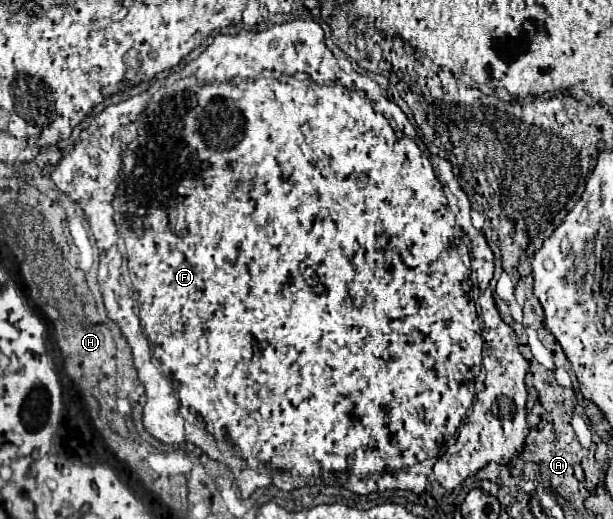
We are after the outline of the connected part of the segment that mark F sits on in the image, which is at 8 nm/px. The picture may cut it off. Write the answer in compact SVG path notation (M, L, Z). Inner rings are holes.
M294 20L294 22L286 22L286 24L278 24L278 26L272 26L272 28L268 28L268 30L262 30L262 32L240 32L240 34L236 34L236 36L230 36L230 34L226 34L226 36L224 36L224 34L216 34L216 36L214 36L214 42L212 42L212 44L210 44L210 46L208 46L208 48L206 48L206 50L204 50L204 52L202 52L202 54L200 54L200 56L198 56L198 58L196 58L196 60L192 60L192 62L188 62L188 64L186 64L186 66L184 66L184 68L182 68L182 70L180 70L180 72L174 72L174 80L168 80L168 78L162 78L162 80L156 80L156 82L154 82L154 84L152 84L152 86L150 86L150 88L148 88L148 90L146 90L146 92L144 92L144 94L138 94L138 96L134 96L134 98L128 98L128 100L124 100L124 102L120 102L120 104L114 104L114 106L106 106L106 108L104 108L104 110L102 110L102 112L100 112L100 114L98 114L98 116L94 116L94 120L92 120L92 122L90 122L90 132L92 132L92 134L90 134L90 138L88 138L88 140L80 140L80 142L78 142L78 144L76 144L76 146L74 146L74 148L72 148L72 150L70 150L70 152L68 152L68 156L64 156L64 158L62 158L62 160L60 160L60 164L58 164L58 166L56 166L56 170L54 170L54 172L52 172L52 180L54 180L54 184L56 184L56 186L58 186L58 190L60 190L60 192L62 192L62 194L66 194L66 196L68 196L68 198L72 198L72 200L74 200L74 202L78 202L78 206L80 206L80 208L82 208L82 210L84 210L84 214L86 214L86 220L88 220L88 224L90 224L90 230L92 230L92 234L94 234L94 238L96 238L96 246L98 246L98 250L100 250L100 266L98 266L98 282L100 282L100 290L102 290L102 296L104 296L104 304L106 304L106 312L108 312L108 318L110 318L110 320L114 320L114 322L116 322L116 324L118 324L118 326L120 326L120 330L122 330L122 334L124 334L124 336L126 336L126 340L128 340L128 344L130 344L130 348L132 348L132 356L134 356L134 364L136 364L136 370L138 370L138 376L140 376L140 382L142 382L142 384L144 384L144 388L146 388L146 398L148 398L148 400L146 400L146 406L144 406L144 428L146 428L146 432L148 432L148 434L150 434L150 436L154 436L154 438L156 438L156 440L160 440L160 442L164 442L164 444L180 444L180 442L192 442L192 444L196 444L196 446L198 446L198 448L202 448L202 450L204 450L204 452L206 452L206 454L208 454L208 456L210 456L210 458L214 458L214 460L220 460L220 462L224 462L224 464L226 464L226 466L228 466L228 468L230 468L230 470L232 470L232 472L234 472L234 476L236 476L236 482L238 482L238 488L240 488L240 492L242 492L242 498L248 498L248 496L250 496L250 494L252 494L252 492L254 492L254 490L256 490L256 488L262 488L262 486L270 486L270 484L272 484L272 486L278 486L278 488L280 488L280 490L294 490L294 488L298 488L298 486L304 486L304 484L340 484L340 486L344 486L344 488L348 488L348 490L350 490L350 492L358 492L358 494L370 494L370 492L376 492L376 490L378 490L378 492L382 492L382 490L398 490L398 488L404 488L404 490L412 490L412 492L416 492L416 494L422 494L422 492L426 492L426 488L432 488L432 492L434 492L434 490L438 490L438 488L442 488L442 490L444 490L444 492L452 492L452 490L454 490L454 488L456 488L456 486L460 486L460 482L464 482L464 478L468 478L468 476L472 476L472 474L476 474L476 472L478 472L478 470L480 470L480 468L484 468L484 466L486 466L486 464L488 464L488 462L498 462L498 464L508 464L508 462L510 462L510 460L512 460L512 456L514 456L514 454L518 454L518 452L520 452L520 450L522 450L522 444L524 444L524 438L526 438L526 434L528 434L528 426L526 426L526 386L524 386L524 376L526 376L526 372L528 372L528 360L526 360L526 358L524 358L524 356L522 356L522 354L520 354L520 350L518 350L518 348L516 348L516 342L514 342L514 330L512 330L512 328L510 328L510 326L506 326L506 324L504 324L504 320L502 320L502 318L501 318L501 317L500 317L500 314L499 314L499 311L498 311L498 309L497 309L497 308L496 308L496 304L495 304L495 300L494 300L494 297L493 297L493 294L492 294L492 290L490 290L490 280L492 280L492 278L493 278L493 275L494 275L494 256L492 256L492 250L490 250L490 246L488 246L488 242L486 242L486 238L484 238L484 236L482 236L482 234L480 234L480 232L478 232L478 230L474 230L474 226L472 226L472 218L470 218L470 226L462 226L462 232L464 232L464 234L462 234L462 232L460 232L460 226L458 226L458 224L456 224L456 220L454 220L454 212L452 212L452 210L450 210L450 206L448 206L448 202L446 202L446 196L444 196L444 192L442 192L442 184L440 184L440 182L438 182L438 180L436 180L436 174L434 174L434 168L432 168L432 164L430 164L430 160L428 160L428 154L426 154L426 152L422 152L422 150L420 150L420 148L426 148L426 146L424 146L424 144L422 144L422 140L420 140L420 138L418 138L418 136L416 136L416 130L414 130L414 126L412 126L412 124L410 124L410 122L408 122L408 118L406 118L406 114L404 114L404 112L402 112L402 110L400 110L400 108L398 108L398 106L396 106L396 104L394 104L394 102L390 102L390 100L388 100L388 98L384 98L384 96L382 96L382 92L380 92L380 86L378 86L378 84L376 84L376 82L374 82L374 80L372 80L372 78L370 78L370 76L366 76L366 74L358 74L358 72L350 72L350 74L348 74L348 72L344 72L344 70L340 70L340 66L338 66L338 62L336 62L336 58L334 58L334 54L332 54L332 52L330 52L330 50L328 50L328 48L326 48L326 42L324 42L324 30L322 30L322 26L320 26L320 24L318 24L318 22L314 22L314 20ZM186 76L194 76L194 78L196 78L196 80L198 80L198 84L204 84L204 86L192 86L192 82L186 82L186 80L178 80L178 78L186 78ZM114 192L116 192L116 200L118 200L118 208L120 208L120 214L122 214L122 220L120 220L120 228L118 228L118 232L120 232L120 234L122 234L122 238L124 238L124 244L126 244L126 258L128 258L128 268L130 268L130 278L132 278L132 284L134 284L134 288L136 288L136 292L138 292L138 298L136 298L136 292L134 292L134 288L132 288L132 286L130 286L130 278L128 278L128 268L126 268L126 262L124 262L124 256L122 256L122 254L120 254L120 250L118 250L118 232L116 232L116 224L114 224L114 206L112 206L112 200L114 200ZM472 288L478 288L478 290L480 290L480 296L478 296L478 304L480 304L480 316L482 316L482 322L484 322L484 326L482 326L482 334L480 334L480 322L479 322L479 320L478 320L478 314L476 314L476 304L475 304L475 303L476 303L476 302L475 302L475 301L474 301L474 300L472 300L472 296L470 296L470 292L472 292ZM482 336L484 336L484 368L486 368L486 380L484 380L484 390L482 390L482 392L478 392L478 394L476 394L476 390L474 390L474 384L476 384L476 376L478 376L478 372L480 372L480 362L482 362ZM470 406L472 406L472 412L470 412L470 414L468 414L468 416L466 416L466 420L464 420L464 424L462 424L462 426L460 426L460 422L462 422L462 418L464 418L464 414L466 414L466 410L468 410L468 408L470 408ZM458 426L460 426L460 432L458 432L458 440L456 440L456 442L454 442L454 444L450 444L450 446L448 446L448 452L444 452L444 456L440 456L440 452L442 452L442 448L444 448L444 444L446 444L446 442L448 442L448 440L450 440L450 438L452 438L452 436L454 436L454 434L456 434L456 430L458 430Z

